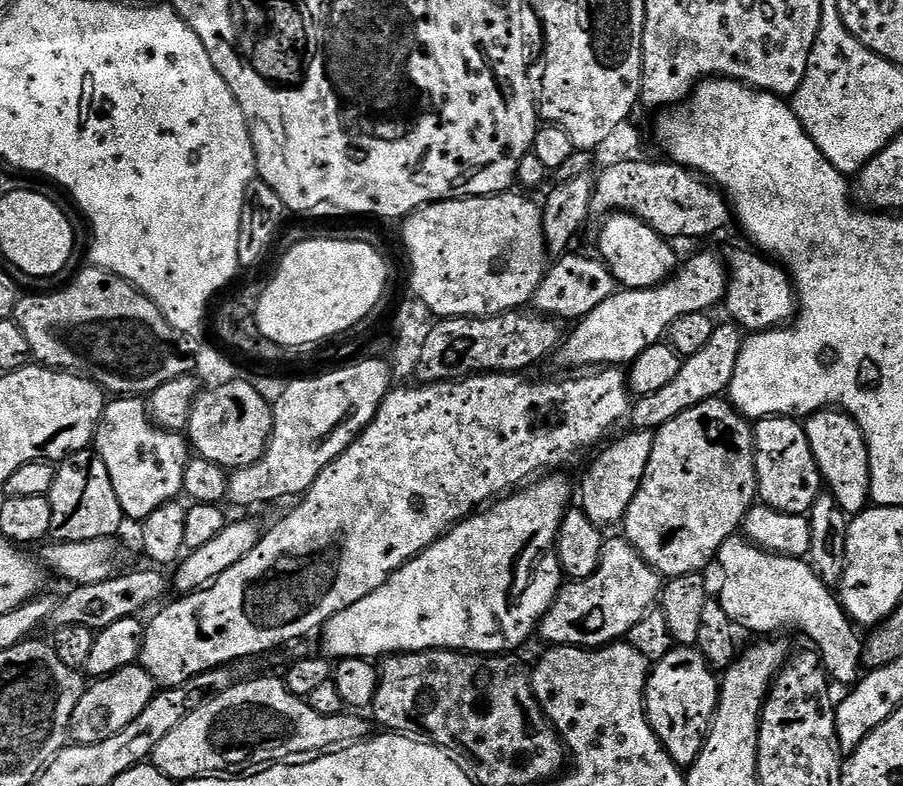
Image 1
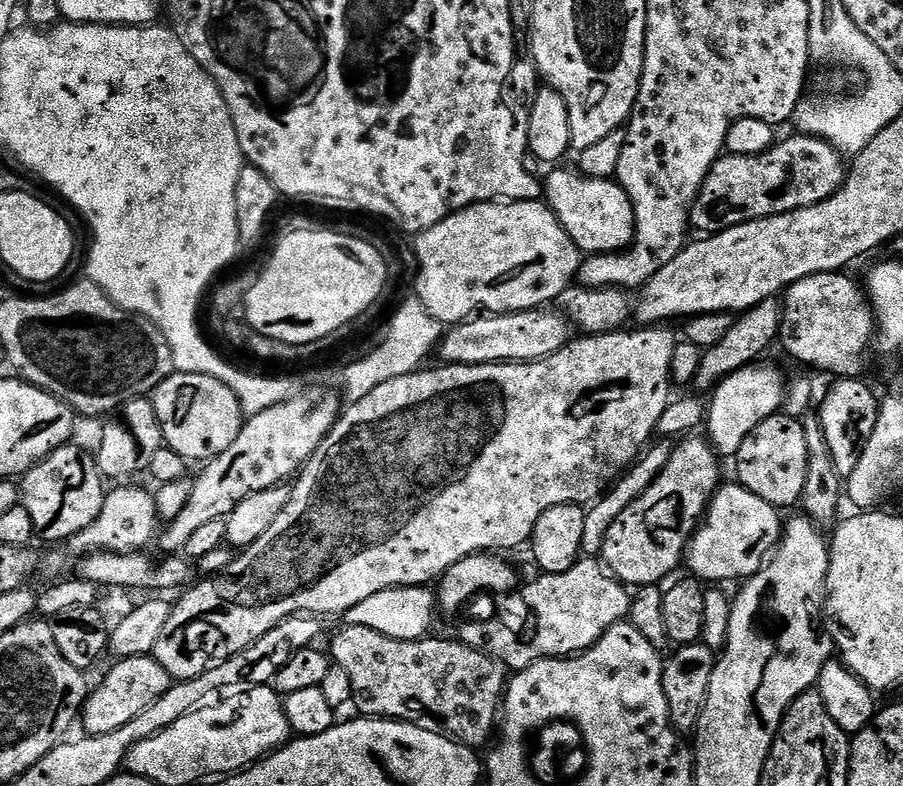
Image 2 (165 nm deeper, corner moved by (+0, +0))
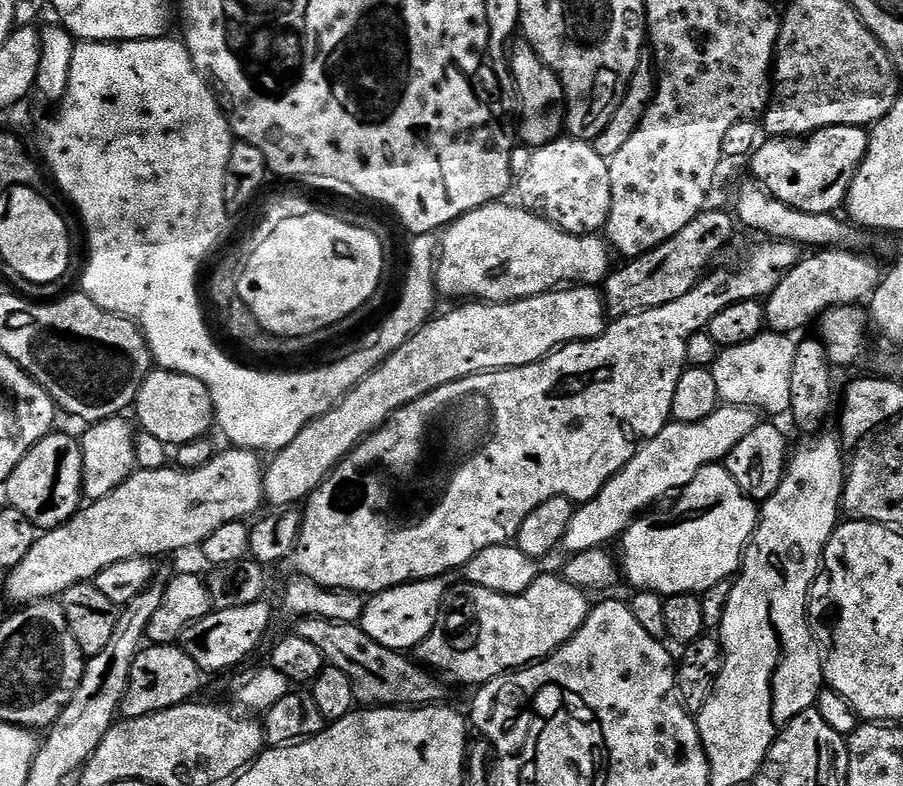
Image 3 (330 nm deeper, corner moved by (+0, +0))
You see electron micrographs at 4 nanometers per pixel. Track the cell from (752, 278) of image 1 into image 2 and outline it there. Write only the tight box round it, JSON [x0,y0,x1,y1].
[779,271,877,378]

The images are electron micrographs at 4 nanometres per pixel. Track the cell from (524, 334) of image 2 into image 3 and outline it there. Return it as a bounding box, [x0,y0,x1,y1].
[264,286,606,510]

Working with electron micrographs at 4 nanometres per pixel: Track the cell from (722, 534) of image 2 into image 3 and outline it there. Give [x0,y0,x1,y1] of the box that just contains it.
[618,463,758,597]

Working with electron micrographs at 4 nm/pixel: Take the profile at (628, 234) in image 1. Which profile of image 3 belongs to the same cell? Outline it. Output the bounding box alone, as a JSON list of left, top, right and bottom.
[514,138,612,236]

